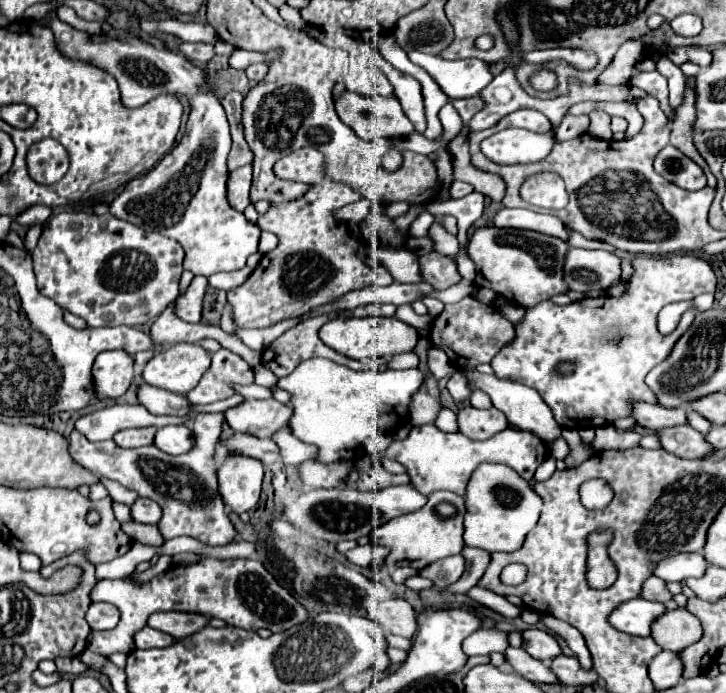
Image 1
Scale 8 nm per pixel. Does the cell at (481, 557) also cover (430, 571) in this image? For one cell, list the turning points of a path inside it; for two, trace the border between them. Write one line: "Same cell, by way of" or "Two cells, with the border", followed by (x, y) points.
Two cells, with the border (446, 590), (448, 586), (455, 584), (461, 578), (461, 575), (464, 573), (465, 558), (464, 556), (462, 556), (461, 553)

